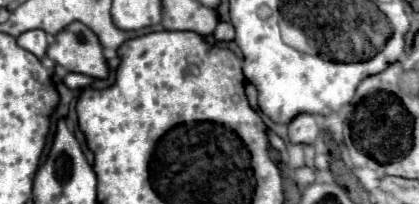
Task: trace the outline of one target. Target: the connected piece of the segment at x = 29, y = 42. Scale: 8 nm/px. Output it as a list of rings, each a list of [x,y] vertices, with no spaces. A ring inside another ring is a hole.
[[[28,30],[26,34],[20,34],[18,38],[18,44],[26,50],[30,50],[32,54],[36,54],[38,58],[42,58],[46,54],[46,48],[48,48],[48,36],[42,34],[42,30]]]

